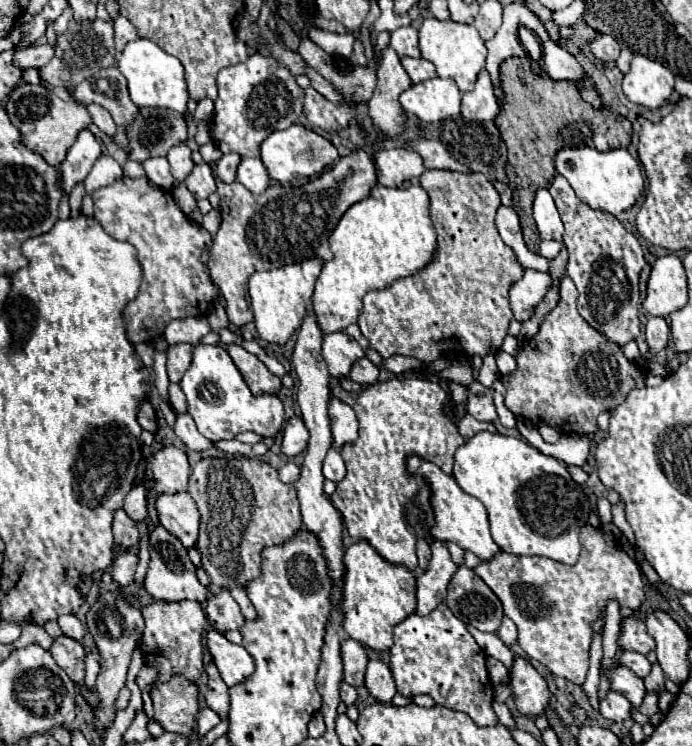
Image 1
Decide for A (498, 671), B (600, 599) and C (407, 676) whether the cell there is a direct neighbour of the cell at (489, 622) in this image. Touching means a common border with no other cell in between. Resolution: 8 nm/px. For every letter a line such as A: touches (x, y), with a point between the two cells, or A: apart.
A: apart
B: touches (490, 589)
C: touches (455, 615)

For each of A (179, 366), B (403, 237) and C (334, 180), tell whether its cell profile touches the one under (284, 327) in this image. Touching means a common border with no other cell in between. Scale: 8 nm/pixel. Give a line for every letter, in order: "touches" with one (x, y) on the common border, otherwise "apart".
A: apart
B: touches (314, 285)
C: touches (276, 268)

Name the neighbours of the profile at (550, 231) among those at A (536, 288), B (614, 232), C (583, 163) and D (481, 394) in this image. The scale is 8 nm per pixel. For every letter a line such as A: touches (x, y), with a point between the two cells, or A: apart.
A: apart
B: touches (558, 213)
C: apart
D: apart

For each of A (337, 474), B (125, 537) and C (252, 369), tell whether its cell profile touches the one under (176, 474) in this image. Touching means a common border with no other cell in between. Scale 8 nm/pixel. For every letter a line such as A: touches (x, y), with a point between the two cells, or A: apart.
A: apart
B: apart
C: apart

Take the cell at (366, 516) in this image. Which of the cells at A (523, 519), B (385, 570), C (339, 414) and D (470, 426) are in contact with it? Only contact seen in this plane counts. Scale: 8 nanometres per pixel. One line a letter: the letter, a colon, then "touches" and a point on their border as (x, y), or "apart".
A: touches (454, 454)
B: touches (384, 558)
C: touches (357, 429)
D: touches (459, 431)

